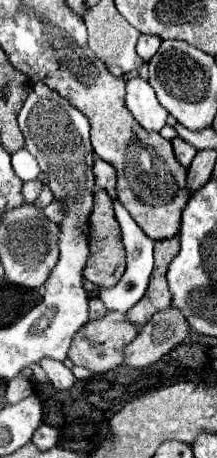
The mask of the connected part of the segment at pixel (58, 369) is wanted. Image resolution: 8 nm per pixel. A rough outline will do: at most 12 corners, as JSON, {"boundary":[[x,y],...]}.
{"boundary":[[44,357],[40,367],[56,389],[70,389],[76,381],[64,363]]}

